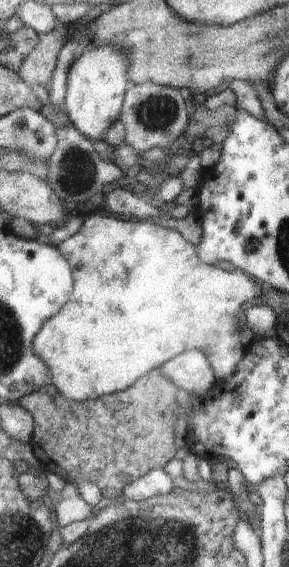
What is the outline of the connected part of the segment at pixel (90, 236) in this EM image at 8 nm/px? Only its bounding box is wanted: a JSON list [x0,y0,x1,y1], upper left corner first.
[33,209,265,401]

